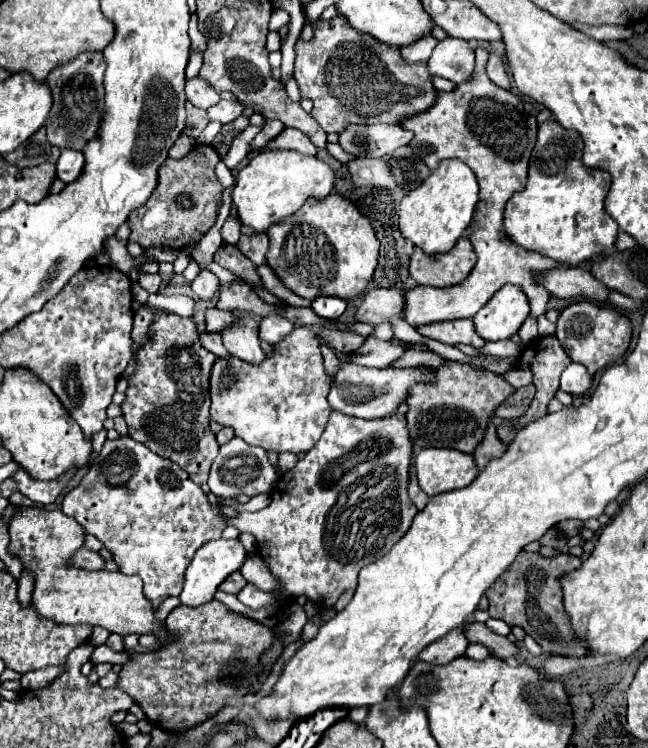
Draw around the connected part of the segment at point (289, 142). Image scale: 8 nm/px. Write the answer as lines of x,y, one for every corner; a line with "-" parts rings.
284,128
274,140
268,142
266,148
262,150
296,150
300,154
308,154
308,156
316,156
318,148
314,148
314,144
308,140
308,136
296,128

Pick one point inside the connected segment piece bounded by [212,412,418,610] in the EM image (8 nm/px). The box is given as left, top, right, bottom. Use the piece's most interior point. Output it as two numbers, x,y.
344,505

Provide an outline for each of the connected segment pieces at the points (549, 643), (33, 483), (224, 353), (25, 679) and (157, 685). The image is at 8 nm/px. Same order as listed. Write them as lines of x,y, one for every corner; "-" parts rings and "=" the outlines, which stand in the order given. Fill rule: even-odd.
520,552
516,560
510,564
510,568
486,592
490,600
490,616
504,620
508,626
524,628
544,648
546,654
586,654
584,646
572,638
572,630
568,628
568,616
562,606
562,588
558,584
558,578
562,574
576,570
580,564
580,558
570,554
556,554
548,558
536,552
=
20,468
12,478
18,482
18,488
24,496
34,500
36,504
46,506
46,504
52,504
58,494
62,494
66,484
74,476
76,476
76,468
72,468
72,472
64,472
64,476
60,476
60,480
32,480
32,476
28,476
28,472
24,472
=
202,332
200,334
200,342
204,348
208,348
212,354
216,354
218,358
228,358
228,350
222,344
222,336
216,332
=
42,668
36,672
28,672
28,674
22,674
20,684
24,690
36,690
36,688
42,688
48,682
52,682
58,676
58,672
60,672
58,668
=
218,600
196,608
180,604
168,614
166,628
172,640
154,652
132,652
118,672
118,688
128,692
136,704
154,708
154,712
146,712
148,720
152,720
152,724
156,724
158,728
170,732
186,730
188,726
196,726
214,716
224,706
226,698
246,696
250,682
260,674
260,664
256,664
258,656
272,644
272,630
268,626
252,618
228,612

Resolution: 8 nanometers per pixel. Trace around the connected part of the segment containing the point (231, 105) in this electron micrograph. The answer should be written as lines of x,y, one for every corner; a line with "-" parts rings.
220,100
212,108
208,108
208,118
228,124
228,122
236,120
242,114
242,110
244,110
244,106
238,100

